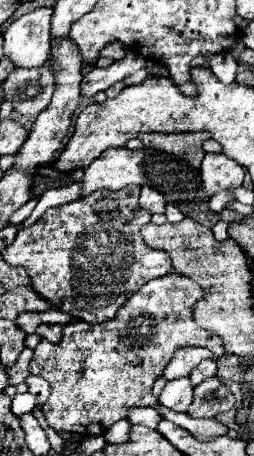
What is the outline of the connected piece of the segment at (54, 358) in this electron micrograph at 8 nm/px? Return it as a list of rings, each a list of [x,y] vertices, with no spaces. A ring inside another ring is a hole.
[[[176,272],[146,282],[126,308],[118,310],[118,316],[102,324],[72,322],[64,326],[62,340],[52,344],[40,340],[34,350],[30,372],[50,382],[52,394],[42,404],[48,426],[56,432],[74,432],[82,436],[104,434],[116,420],[126,418],[126,410],[132,406],[152,406],[164,412],[164,418],[180,428],[186,428],[198,440],[222,436],[228,428],[216,420],[194,420],[186,414],[174,412],[158,402],[152,394],[152,384],[162,376],[164,366],[170,362],[172,352],[178,346],[202,346],[216,358],[224,356],[220,338],[192,320],[192,306],[204,292],[200,286]],[[130,322],[138,322],[138,342]]]

